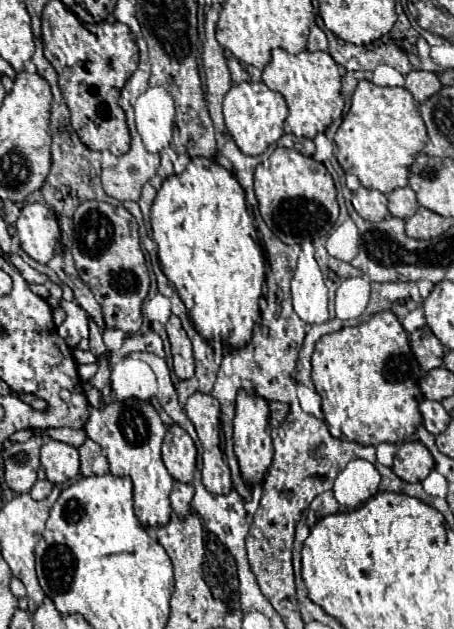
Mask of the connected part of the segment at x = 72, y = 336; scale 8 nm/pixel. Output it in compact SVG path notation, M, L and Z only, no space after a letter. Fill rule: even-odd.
M61 300L61 308L65 310L67 318L59 326L59 336L71 348L75 348L81 338L89 336L89 318L87 318L87 312L77 302L65 302L65 300Z

